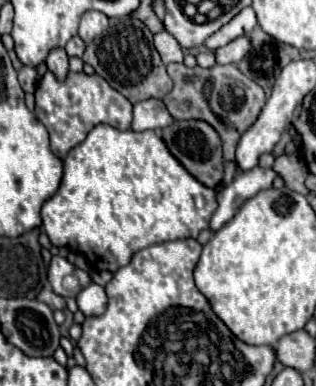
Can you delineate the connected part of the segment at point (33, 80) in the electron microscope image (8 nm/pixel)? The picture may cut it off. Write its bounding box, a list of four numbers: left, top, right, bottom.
[18,65,38,93]

